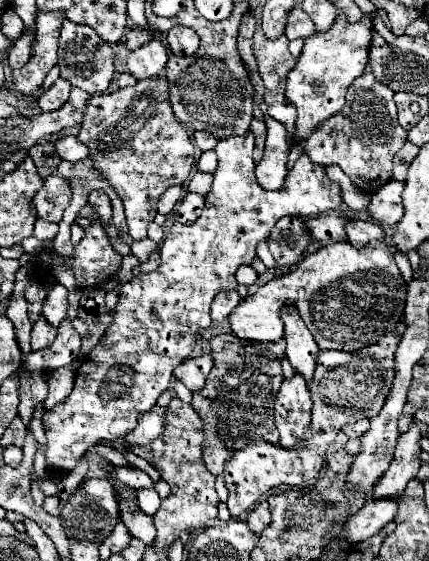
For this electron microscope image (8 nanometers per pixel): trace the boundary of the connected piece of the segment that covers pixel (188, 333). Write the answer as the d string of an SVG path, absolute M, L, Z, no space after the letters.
M248 131L242 137L220 139L214 147L218 155L218 169L214 173L214 183L210 193L204 197L204 213L192 223L174 223L170 233L160 245L160 267L152 273L140 273L122 285L114 321L102 335L100 343L90 351L76 371L76 381L70 397L44 413L44 431L46 431L46 463L52 477L66 477L74 471L76 463L86 455L86 451L102 441L126 437L136 427L140 413L152 409L156 399L170 387L172 371L184 359L190 357L192 347L196 345L198 335L212 325L210 303L212 299L228 289L236 289L236 269L242 263L252 263L256 257L256 247L260 241L266 241L276 221L284 215L312 217L330 209L336 209L342 203L340 187L328 181L322 165L312 163L304 153L290 169L286 183L278 191L268 191L258 185L254 175L254 133Z

